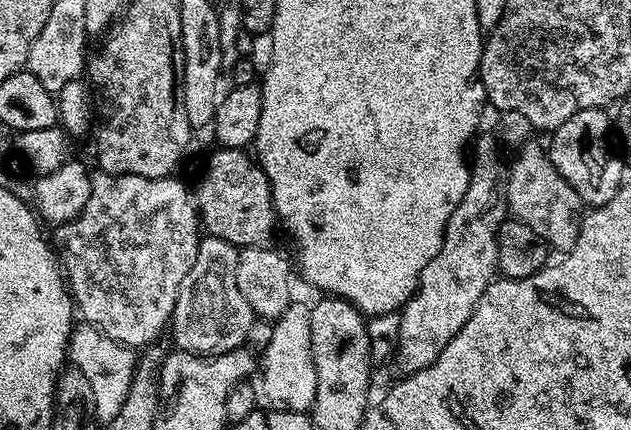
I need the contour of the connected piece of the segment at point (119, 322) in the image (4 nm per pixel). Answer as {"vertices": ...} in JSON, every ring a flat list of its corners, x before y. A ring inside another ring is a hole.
{"vertices":[[95,173,90,180,88,204,74,221,59,225,57,230,60,261,77,313,104,336,125,346,146,348,155,343,152,341,169,327,180,284,184,284,184,276,198,259,200,219,185,184,178,176,145,178]]}

